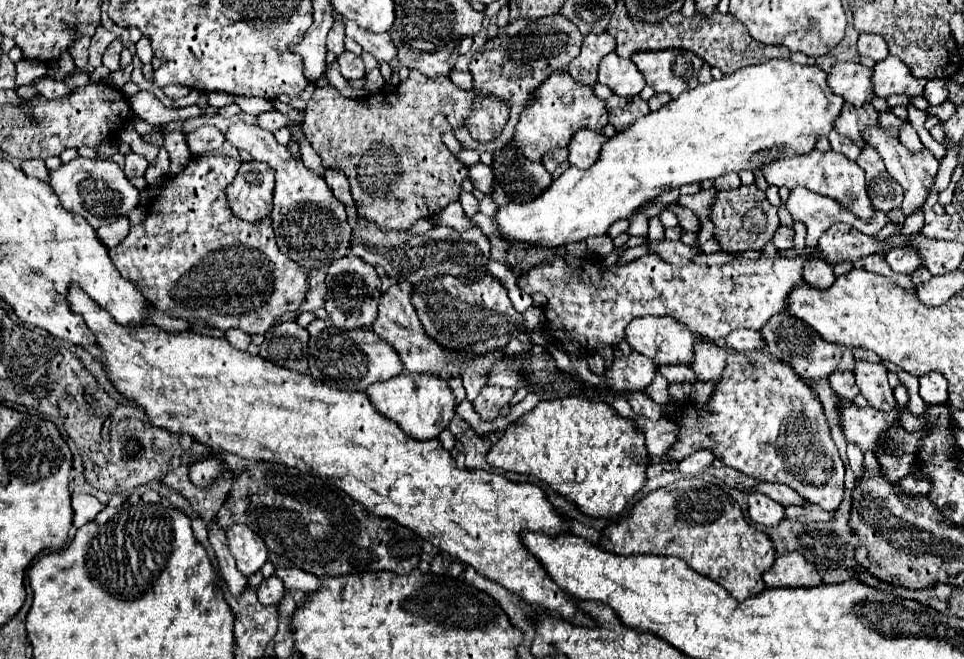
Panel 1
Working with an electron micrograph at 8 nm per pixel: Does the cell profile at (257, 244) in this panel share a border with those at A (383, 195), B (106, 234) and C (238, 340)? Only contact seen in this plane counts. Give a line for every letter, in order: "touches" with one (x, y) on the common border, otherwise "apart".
A: apart
B: touches (121, 240)
C: touches (239, 329)

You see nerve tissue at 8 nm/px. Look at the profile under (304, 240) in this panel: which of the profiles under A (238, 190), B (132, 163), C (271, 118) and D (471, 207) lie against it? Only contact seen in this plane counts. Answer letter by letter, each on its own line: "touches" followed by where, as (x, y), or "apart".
A: touches (274, 181)
B: apart
C: touches (264, 128)
D: apart

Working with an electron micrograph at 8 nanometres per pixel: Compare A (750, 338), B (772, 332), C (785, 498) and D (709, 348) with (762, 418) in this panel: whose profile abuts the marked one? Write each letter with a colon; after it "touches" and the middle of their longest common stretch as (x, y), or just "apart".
A: touches (747, 351)
B: touches (786, 363)
C: touches (784, 484)
D: touches (724, 368)

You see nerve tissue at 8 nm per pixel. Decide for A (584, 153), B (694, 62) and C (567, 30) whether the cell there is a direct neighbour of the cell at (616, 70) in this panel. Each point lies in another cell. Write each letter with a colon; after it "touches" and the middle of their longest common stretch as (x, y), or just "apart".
A: apart
B: touches (638, 70)
C: apart

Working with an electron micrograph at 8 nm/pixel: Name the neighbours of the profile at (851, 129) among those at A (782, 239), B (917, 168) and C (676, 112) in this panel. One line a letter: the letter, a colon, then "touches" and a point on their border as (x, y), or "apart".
A: apart
B: touches (863, 131)
C: touches (838, 115)

